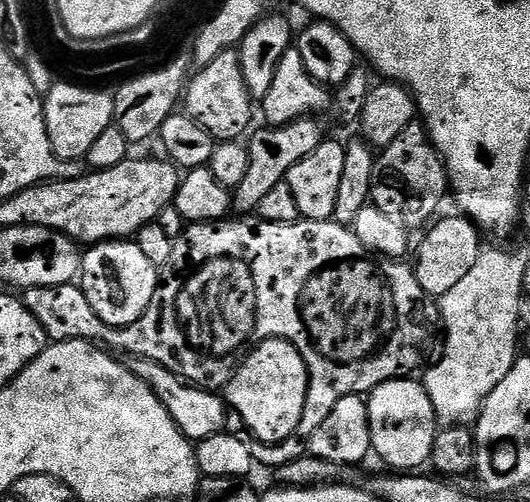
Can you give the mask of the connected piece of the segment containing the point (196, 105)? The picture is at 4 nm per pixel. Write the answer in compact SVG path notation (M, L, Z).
M234 49L225 50L213 60L213 64L202 67L199 75L192 77L185 87L185 113L201 128L224 142L242 139L252 129L251 106L253 99L245 88L245 78L241 76L241 60Z

